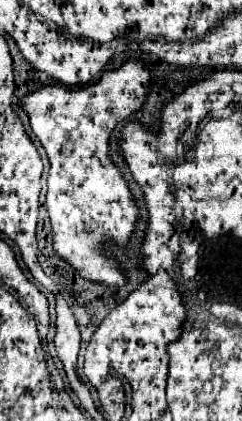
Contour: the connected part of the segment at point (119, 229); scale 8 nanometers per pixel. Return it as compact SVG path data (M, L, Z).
M127 61L121 69L109 71L107 75L103 75L97 85L83 87L83 89L41 87L23 99L23 109L29 115L31 129L39 137L41 145L45 147L51 163L51 171L47 177L49 191L47 191L45 205L49 209L51 227L53 227L53 249L59 257L71 263L83 277L105 285L121 287L125 285L125 277L123 273L119 273L117 263L103 255L101 245L109 241L115 241L117 245L125 245L129 241L129 235L133 231L133 225L139 213L131 199L131 193L123 175L107 155L109 135L117 123L125 121L133 111L137 111L143 105L145 95L149 91L149 81L151 81L149 71L139 61Z

